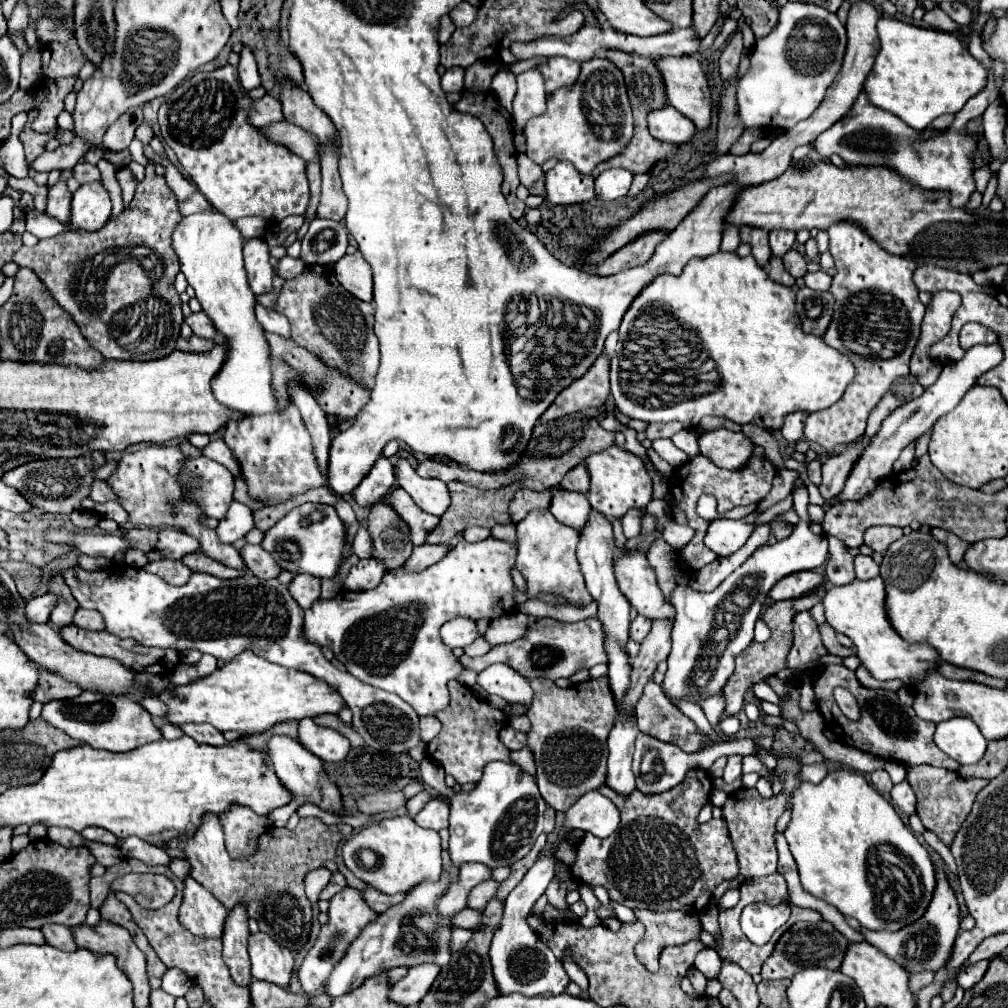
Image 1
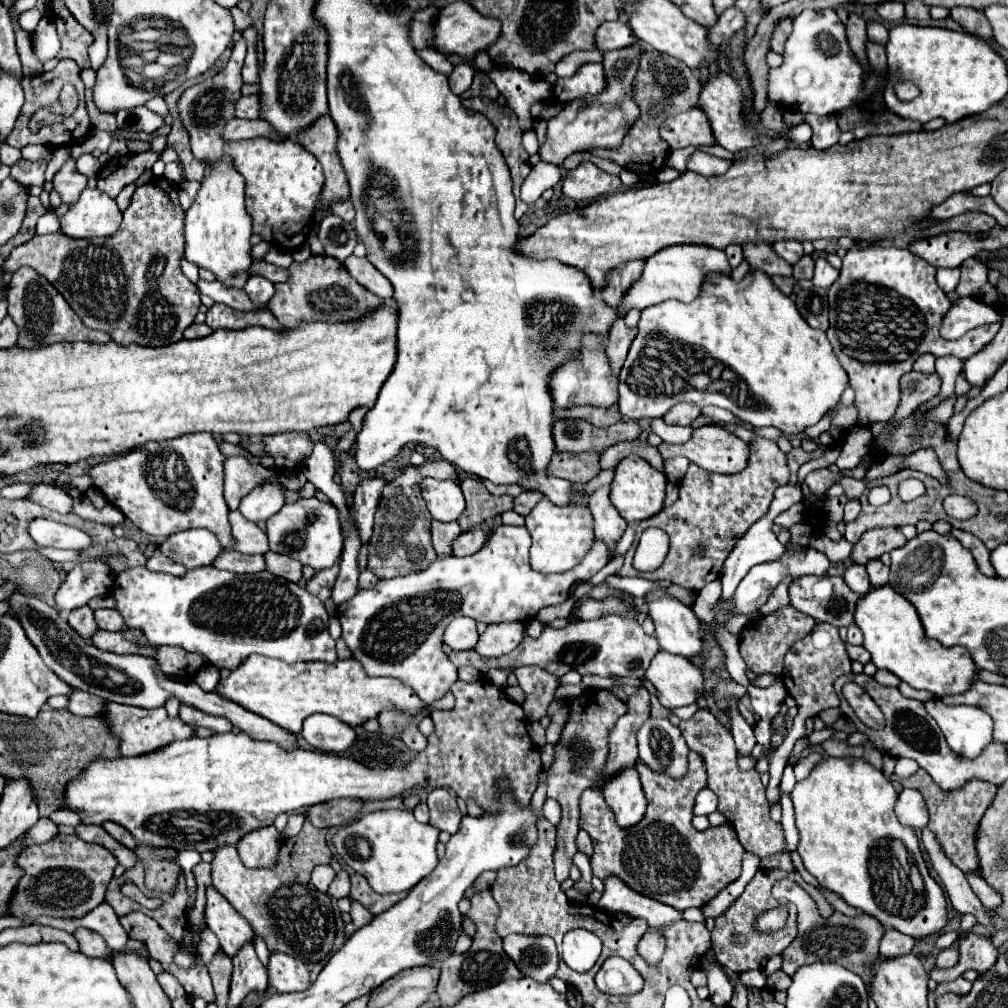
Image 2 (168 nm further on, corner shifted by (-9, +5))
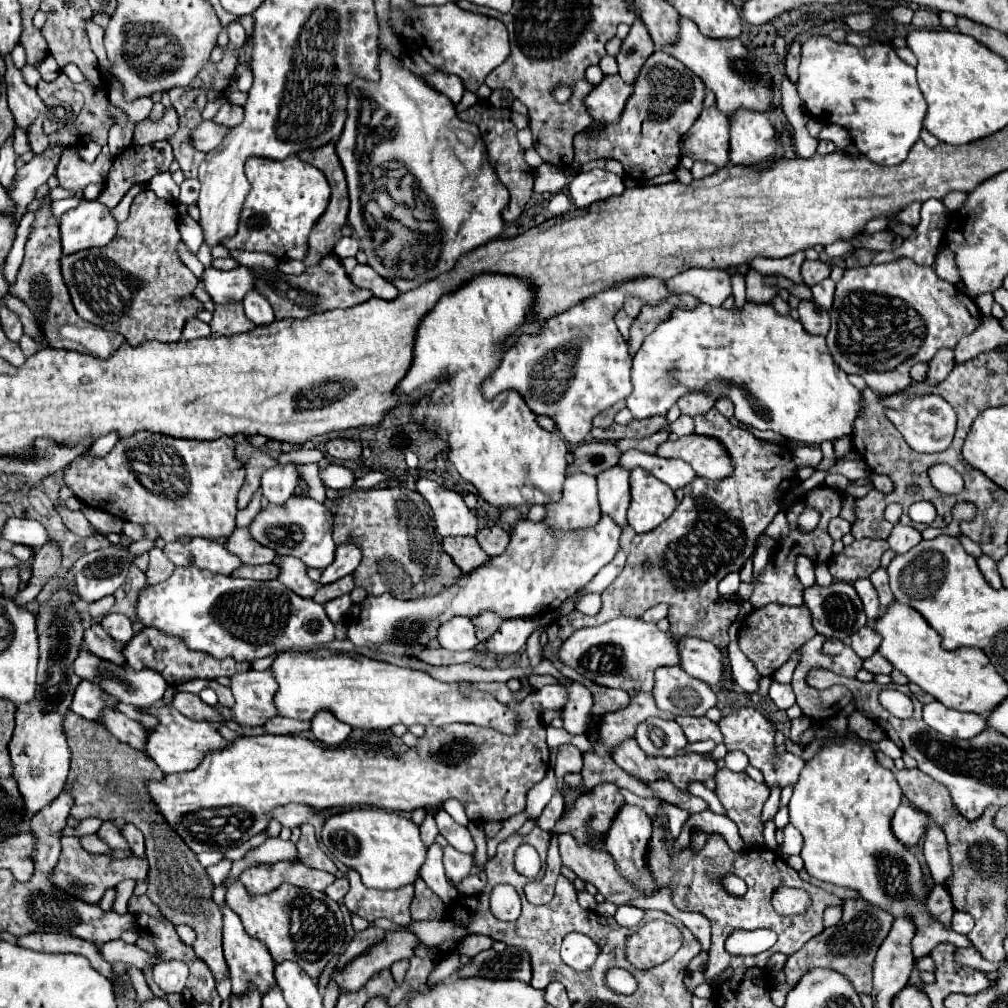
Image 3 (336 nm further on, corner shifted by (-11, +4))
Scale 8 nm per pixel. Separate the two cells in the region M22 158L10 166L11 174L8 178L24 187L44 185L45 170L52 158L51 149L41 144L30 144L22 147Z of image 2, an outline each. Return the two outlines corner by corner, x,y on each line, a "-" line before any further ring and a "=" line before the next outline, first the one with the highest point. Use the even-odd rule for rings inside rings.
30,144
22,147
21,154
22,158
28,159
28,161
44,162
47,155
51,152
51,149
41,144
=
49,152
44,162
28,161
28,159
21,158
10,166
11,174
8,178
27,188
32,187
32,185
43,186
46,182
45,170
51,158
52,152

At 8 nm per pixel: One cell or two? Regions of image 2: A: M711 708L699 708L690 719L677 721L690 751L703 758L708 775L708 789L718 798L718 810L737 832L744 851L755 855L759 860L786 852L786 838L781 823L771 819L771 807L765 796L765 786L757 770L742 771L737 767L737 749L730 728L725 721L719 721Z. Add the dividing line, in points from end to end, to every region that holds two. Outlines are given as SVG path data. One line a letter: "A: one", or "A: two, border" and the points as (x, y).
A: one

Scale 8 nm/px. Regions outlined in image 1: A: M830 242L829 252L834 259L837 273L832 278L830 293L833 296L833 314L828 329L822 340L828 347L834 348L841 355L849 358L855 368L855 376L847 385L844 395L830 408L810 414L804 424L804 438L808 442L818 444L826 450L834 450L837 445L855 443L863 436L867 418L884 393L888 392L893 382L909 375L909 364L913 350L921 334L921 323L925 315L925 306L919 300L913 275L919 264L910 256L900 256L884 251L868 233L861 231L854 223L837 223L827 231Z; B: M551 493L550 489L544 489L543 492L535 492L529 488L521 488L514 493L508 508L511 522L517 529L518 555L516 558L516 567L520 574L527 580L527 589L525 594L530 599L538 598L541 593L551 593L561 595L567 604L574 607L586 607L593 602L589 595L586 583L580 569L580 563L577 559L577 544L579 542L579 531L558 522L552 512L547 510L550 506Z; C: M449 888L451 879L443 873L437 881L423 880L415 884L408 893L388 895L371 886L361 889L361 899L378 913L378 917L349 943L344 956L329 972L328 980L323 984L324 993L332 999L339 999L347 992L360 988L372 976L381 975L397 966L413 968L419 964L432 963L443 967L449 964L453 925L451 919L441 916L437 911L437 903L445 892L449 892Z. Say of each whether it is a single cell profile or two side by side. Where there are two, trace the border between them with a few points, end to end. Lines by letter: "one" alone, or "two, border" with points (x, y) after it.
A: one
B: two, border (546, 509), (531, 509), (520, 521), (514, 524)
C: two, border (405, 893), (398, 903), (391, 905), (378, 914)

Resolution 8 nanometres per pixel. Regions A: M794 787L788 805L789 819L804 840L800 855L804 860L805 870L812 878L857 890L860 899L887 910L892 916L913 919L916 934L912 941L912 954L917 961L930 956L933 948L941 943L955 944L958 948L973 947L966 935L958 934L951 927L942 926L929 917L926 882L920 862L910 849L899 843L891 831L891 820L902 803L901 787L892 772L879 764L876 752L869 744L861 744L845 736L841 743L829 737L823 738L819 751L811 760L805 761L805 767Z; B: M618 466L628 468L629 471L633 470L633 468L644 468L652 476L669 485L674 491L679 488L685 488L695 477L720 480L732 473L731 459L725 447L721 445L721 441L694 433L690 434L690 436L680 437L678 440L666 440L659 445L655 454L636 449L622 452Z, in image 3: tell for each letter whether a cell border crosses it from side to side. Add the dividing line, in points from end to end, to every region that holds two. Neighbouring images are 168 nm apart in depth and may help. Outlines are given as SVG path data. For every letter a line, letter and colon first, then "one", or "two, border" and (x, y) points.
A: one
B: two, border (654, 454), (685, 461), (696, 476)

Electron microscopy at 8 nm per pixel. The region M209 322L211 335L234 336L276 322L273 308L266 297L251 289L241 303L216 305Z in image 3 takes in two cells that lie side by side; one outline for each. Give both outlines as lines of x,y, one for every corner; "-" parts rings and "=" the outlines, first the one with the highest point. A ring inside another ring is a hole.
251,289
241,301
244,314
255,327
265,327
276,322
273,308
271,308
266,297
=
240,303
216,305
214,311
212,320
209,322
213,337
234,336
256,328
253,322
246,318

